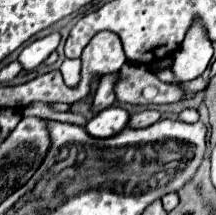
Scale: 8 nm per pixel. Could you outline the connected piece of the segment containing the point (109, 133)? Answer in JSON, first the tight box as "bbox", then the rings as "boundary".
{"bbox":[86,106,130,138],"boundary":[[[110,106],[106,110],[102,110],[100,114],[96,114],[88,124],[86,124],[86,132],[92,138],[112,138],[114,134],[122,132],[126,126],[126,120],[130,118],[130,114],[124,108],[118,106]]]}

